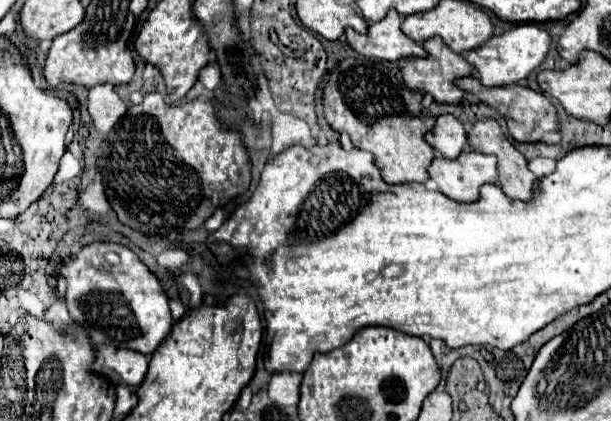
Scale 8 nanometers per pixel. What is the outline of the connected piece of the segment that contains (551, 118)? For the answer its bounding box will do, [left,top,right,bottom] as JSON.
[455,76,557,142]

